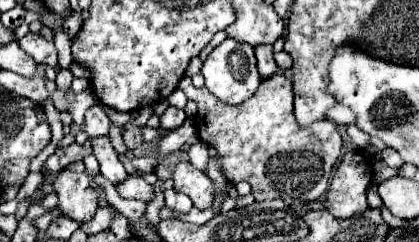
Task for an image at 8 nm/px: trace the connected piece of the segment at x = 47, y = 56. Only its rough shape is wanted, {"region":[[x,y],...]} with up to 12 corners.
{"region":[[27,34],[19,46],[37,62],[57,66],[57,50],[41,34]]}

